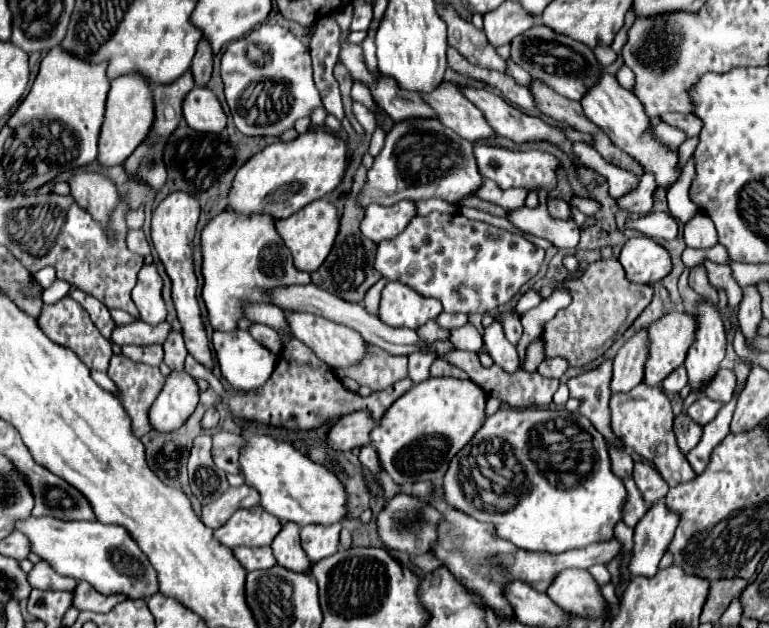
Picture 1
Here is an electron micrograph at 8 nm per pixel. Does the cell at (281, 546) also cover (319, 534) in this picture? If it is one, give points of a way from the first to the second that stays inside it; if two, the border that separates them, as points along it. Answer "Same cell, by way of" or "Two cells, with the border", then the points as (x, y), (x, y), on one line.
Two cells, with the border (301, 528), (301, 546), (302, 549), (305, 551), (305, 554), (308, 556), (308, 559), (310, 560), (311, 564)

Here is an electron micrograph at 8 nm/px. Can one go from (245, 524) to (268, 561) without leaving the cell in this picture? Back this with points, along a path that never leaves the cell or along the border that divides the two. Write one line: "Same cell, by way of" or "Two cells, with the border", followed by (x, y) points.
Two cells, with the border (233, 550), (236, 547), (241, 546), (270, 546)

